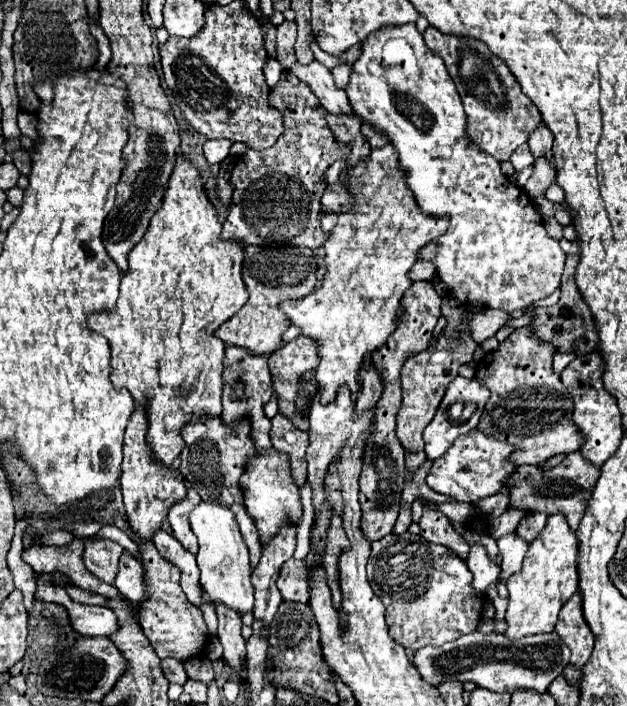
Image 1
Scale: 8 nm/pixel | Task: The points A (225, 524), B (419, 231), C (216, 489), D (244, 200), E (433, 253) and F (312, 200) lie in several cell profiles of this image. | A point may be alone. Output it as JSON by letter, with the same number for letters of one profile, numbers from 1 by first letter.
{"A":1,"B":2,"C":3,"D":4,"E":5,"F":4}

